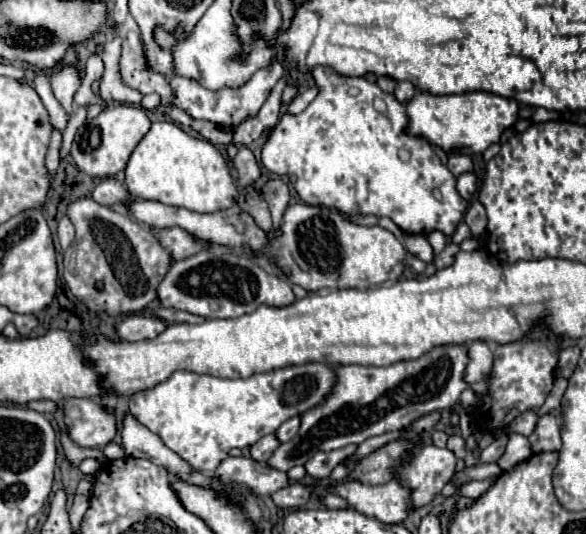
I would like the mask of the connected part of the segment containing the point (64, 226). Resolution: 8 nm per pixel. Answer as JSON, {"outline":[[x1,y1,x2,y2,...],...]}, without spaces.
{"outline":[[63,216,63,218,59,220,57,236,59,236,59,244,61,244,61,248,67,250,69,244,73,242,73,238,75,238,75,228,73,228,73,224,71,224,71,220,69,220,67,216]]}

